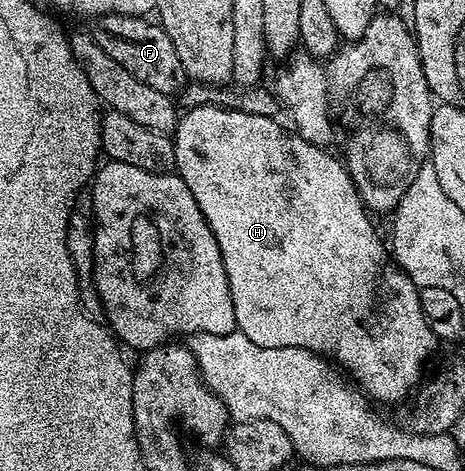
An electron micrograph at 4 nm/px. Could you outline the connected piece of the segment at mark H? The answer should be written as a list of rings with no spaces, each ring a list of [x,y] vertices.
[[[206,105],[186,110],[178,118],[173,134],[174,172],[179,174],[185,187],[193,191],[193,199],[197,199],[197,207],[201,207],[201,215],[205,215],[213,231],[213,239],[217,241],[217,247],[221,251],[221,263],[225,263],[225,275],[229,279],[229,295],[233,299],[236,330],[243,333],[245,339],[253,339],[257,347],[301,347],[313,353],[326,355],[340,370],[347,369],[346,376],[372,402],[403,401],[407,397],[407,392],[409,397],[412,390],[420,384],[419,376],[423,373],[423,364],[434,355],[435,345],[437,346],[437,339],[421,311],[420,288],[413,283],[413,279],[409,279],[407,273],[389,260],[388,246],[384,238],[383,241],[379,238],[379,233],[371,222],[372,214],[359,198],[359,192],[346,164],[340,158],[338,161],[333,154],[327,153],[331,151],[326,148],[315,145],[312,141],[306,141],[298,132],[286,133],[278,125],[279,123],[274,117],[253,115],[236,109],[222,109],[219,105]]]

